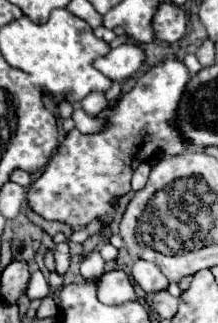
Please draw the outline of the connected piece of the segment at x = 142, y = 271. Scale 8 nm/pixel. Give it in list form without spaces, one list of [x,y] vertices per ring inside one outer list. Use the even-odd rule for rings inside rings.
[[[137,259],[133,263],[133,271],[131,271],[135,283],[145,291],[145,293],[157,293],[161,289],[169,287],[167,277],[157,269],[157,265],[149,263],[149,261],[141,261]]]

